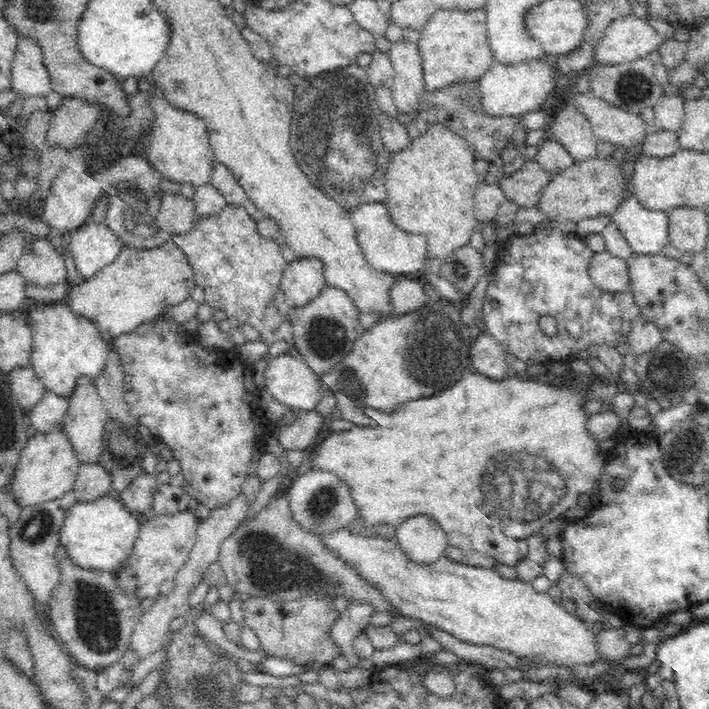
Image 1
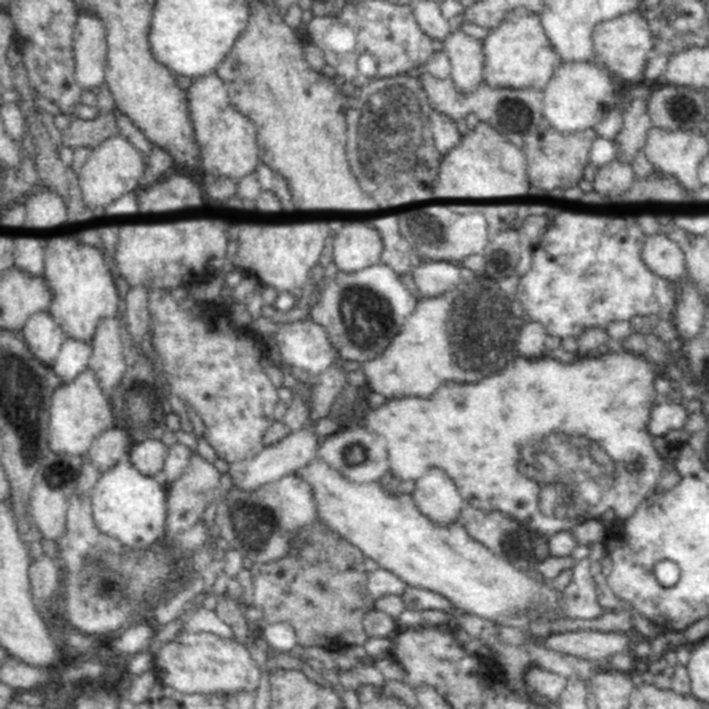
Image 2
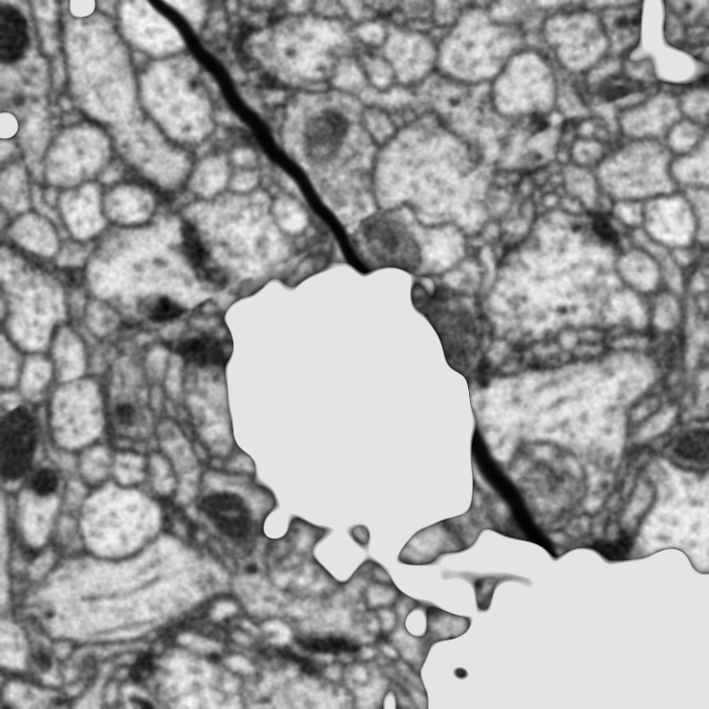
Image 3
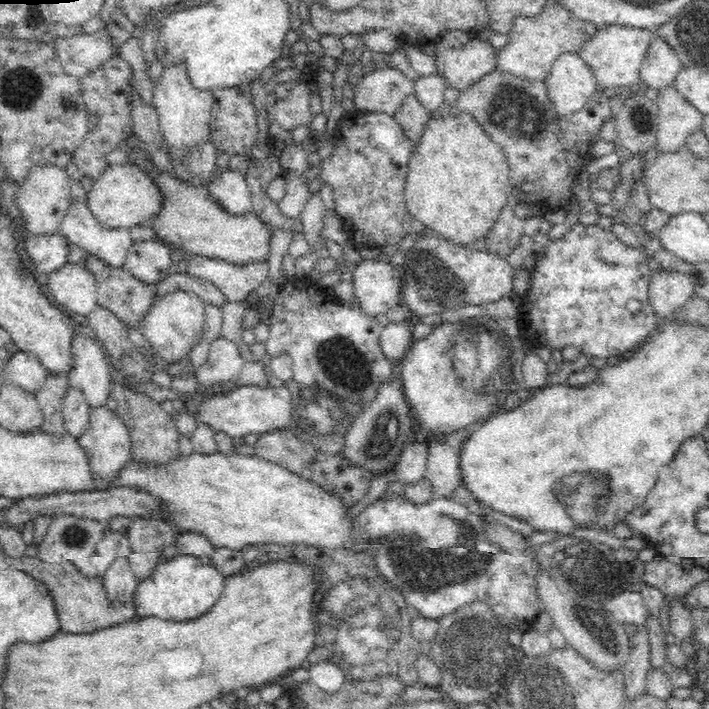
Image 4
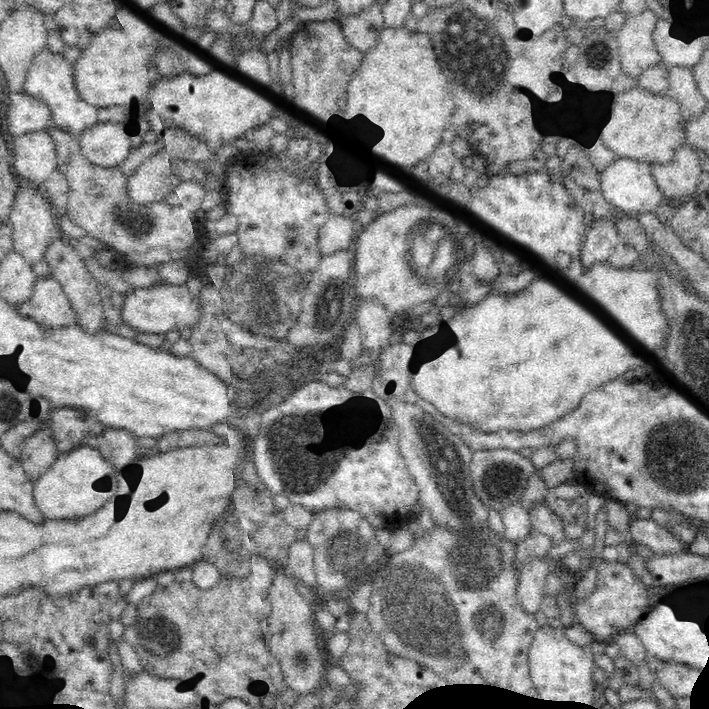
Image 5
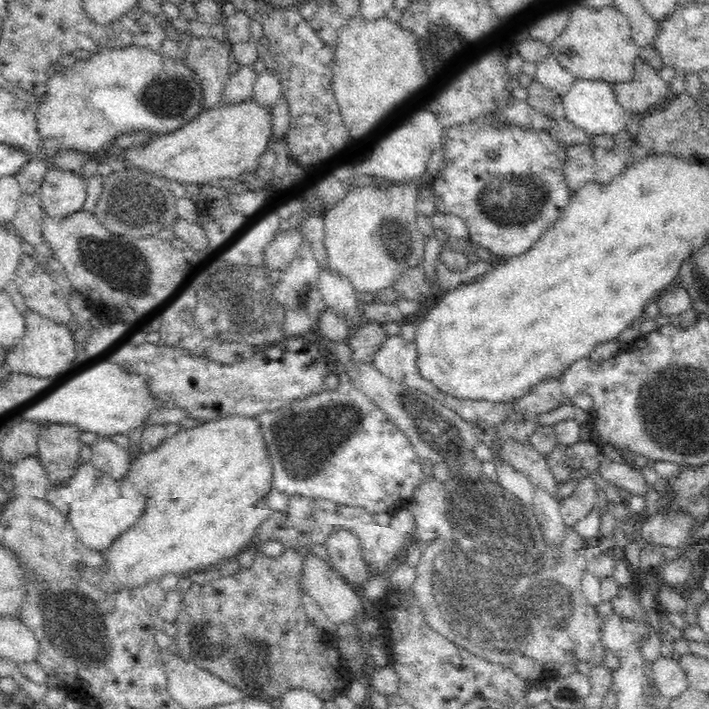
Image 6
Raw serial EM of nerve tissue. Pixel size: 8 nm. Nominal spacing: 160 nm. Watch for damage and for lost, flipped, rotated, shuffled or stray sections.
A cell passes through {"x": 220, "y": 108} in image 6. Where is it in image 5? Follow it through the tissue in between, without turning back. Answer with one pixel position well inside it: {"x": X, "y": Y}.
{"x": 221, "y": 107}

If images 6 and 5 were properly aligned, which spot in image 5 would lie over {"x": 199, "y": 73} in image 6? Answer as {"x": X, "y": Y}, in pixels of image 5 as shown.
{"x": 226, "y": 48}

